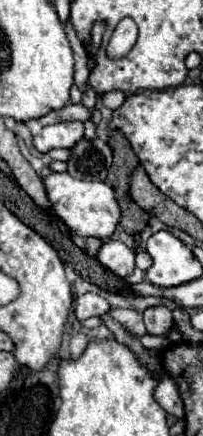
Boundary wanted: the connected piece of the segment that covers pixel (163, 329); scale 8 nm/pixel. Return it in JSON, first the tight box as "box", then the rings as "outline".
{"box":[143,305,173,335],"outline":[[[167,305],[147,307],[143,311],[143,317],[145,317],[147,333],[151,333],[151,335],[167,335],[171,331],[173,317],[171,317],[171,309]]]}

